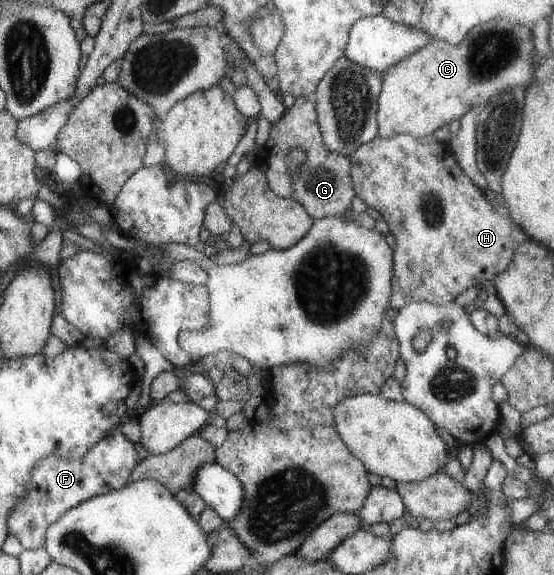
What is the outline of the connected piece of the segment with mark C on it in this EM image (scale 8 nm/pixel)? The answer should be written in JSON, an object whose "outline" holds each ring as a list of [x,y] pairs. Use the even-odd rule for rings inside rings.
{"outline":[[[498,17],[476,25],[455,45],[449,45],[440,39],[430,39],[425,45],[388,67],[381,76],[380,92],[375,102],[377,135],[382,138],[400,133],[408,133],[413,137],[432,135],[436,129],[461,119],[474,107],[482,107],[497,94],[516,87],[525,90],[533,82],[535,68],[530,29],[512,19]]]}

